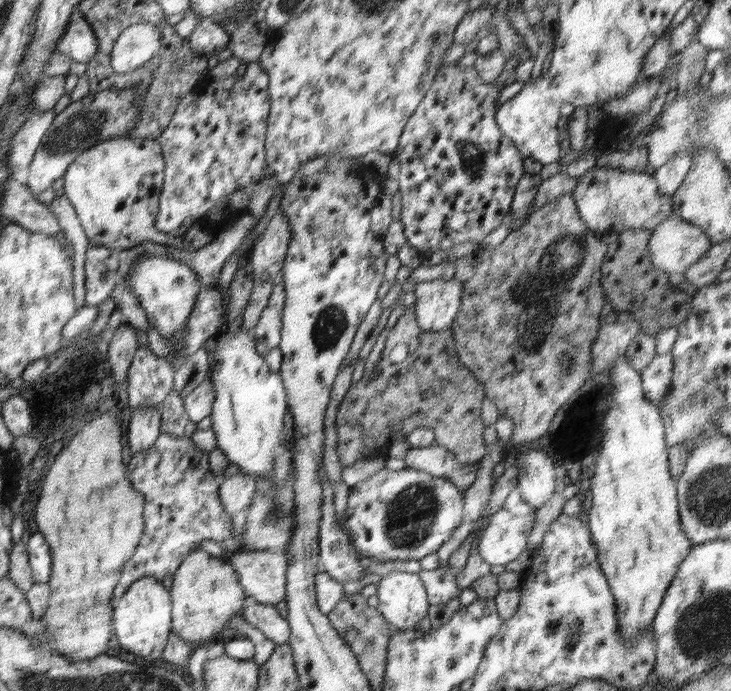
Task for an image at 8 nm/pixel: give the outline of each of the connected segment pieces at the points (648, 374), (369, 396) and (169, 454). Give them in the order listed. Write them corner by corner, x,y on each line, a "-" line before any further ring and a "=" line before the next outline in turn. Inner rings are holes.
671,352
655,354
639,376
644,397
660,409
671,392
674,358
=
415,307
405,309
388,333
380,362
377,363
380,375
374,379
362,378
354,386
355,391
357,386
362,390
361,394
358,394
356,404
352,406
352,390
348,390
343,403
338,408
336,453
342,468
353,465
360,458
367,458
367,453
374,454
374,450
377,450
380,456
387,457
392,442
407,440
409,433
421,427
432,428
435,442
448,448
448,451
463,465
478,464
482,460
485,455
483,433
486,427
480,415
485,390
470,370
461,364
455,351
456,345
450,329
434,333
424,331
418,326
-
402,344
408,346
410,351
408,357
404,362
391,362
389,356
392,350
=
160,434
154,445
140,451
132,456
126,465
127,478
133,488
143,496
145,505
143,508
144,528
140,542
134,551
134,554
128,559
123,566
124,572
116,584
114,590
114,602
120,601
120,597
126,593
128,587
136,580
150,575
162,582
164,576
174,574
182,561
196,548
202,540
216,540
224,549
225,557
239,552
243,543
238,544
234,539
234,530
230,515
224,510
219,495
219,482
215,479
214,474
210,471
208,463
209,452
199,449
190,437
174,437
170,434

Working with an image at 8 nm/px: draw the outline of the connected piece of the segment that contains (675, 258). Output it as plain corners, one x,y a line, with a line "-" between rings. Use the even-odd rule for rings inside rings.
674,213
658,223
648,239
650,262
667,274
682,272
700,260
712,242
700,226

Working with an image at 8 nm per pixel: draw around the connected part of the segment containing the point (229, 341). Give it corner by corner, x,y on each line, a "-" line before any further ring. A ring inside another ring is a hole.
243,327
234,334
217,334
214,345
209,348
213,366
216,397
212,406
212,431
216,434
216,448
220,448
229,464
238,466
246,475
273,478
275,463
274,448
284,443
282,429
288,408
283,379
278,371
272,371
255,350
252,332

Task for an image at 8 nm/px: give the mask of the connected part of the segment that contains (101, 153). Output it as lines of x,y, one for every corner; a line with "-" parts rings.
108,137
97,141
96,145
80,154
64,173
64,196
74,207
88,243
98,243
120,252
142,244
142,241
180,245
180,239
156,230
156,215
159,211
159,198
163,189
165,161
161,146
156,140
133,139
132,137

